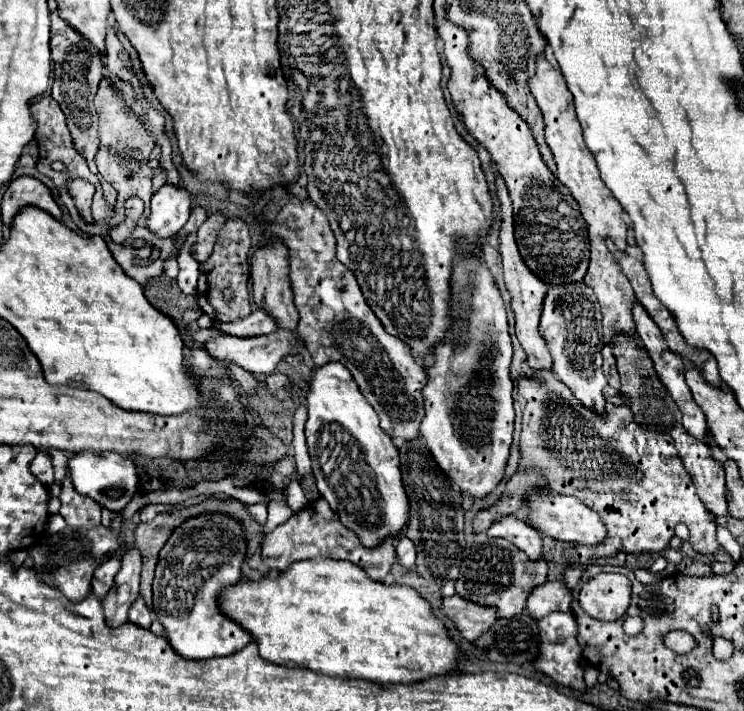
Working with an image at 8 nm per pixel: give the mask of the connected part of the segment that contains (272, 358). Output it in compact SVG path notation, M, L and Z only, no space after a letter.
M276 330L272 334L266 334L266 336L252 336L252 338L236 338L236 336L218 336L218 338L212 338L208 342L202 344L204 350L216 358L216 360L222 360L226 364L236 364L252 374L272 374L276 364L288 356L288 354L300 354L304 350L304 344L302 340L296 340L292 336L292 332L282 332L282 330Z

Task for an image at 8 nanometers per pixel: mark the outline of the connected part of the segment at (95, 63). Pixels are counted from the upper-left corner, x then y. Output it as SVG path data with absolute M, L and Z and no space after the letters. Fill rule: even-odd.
M54 10L50 16L50 48L52 48L52 62L54 62L54 84L52 84L52 98L60 104L62 112L66 112L66 124L72 134L74 148L82 152L82 156L88 162L90 170L96 170L94 156L100 146L98 138L98 114L94 108L94 96L98 90L98 84L102 80L102 56L86 44L76 32L64 24L64 20Z

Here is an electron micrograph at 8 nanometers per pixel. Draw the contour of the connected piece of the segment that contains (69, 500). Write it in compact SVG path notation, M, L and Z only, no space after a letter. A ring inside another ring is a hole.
M64 480L62 484L62 494L60 494L60 514L68 522L68 526L74 528L96 528L100 526L100 510L102 506L86 496L78 496L74 492L74 486L70 480Z

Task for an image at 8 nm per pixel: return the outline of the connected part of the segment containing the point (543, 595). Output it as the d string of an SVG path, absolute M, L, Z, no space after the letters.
M546 582L534 588L528 596L526 610L534 620L540 620L552 612L568 612L572 602L572 592L564 582Z

